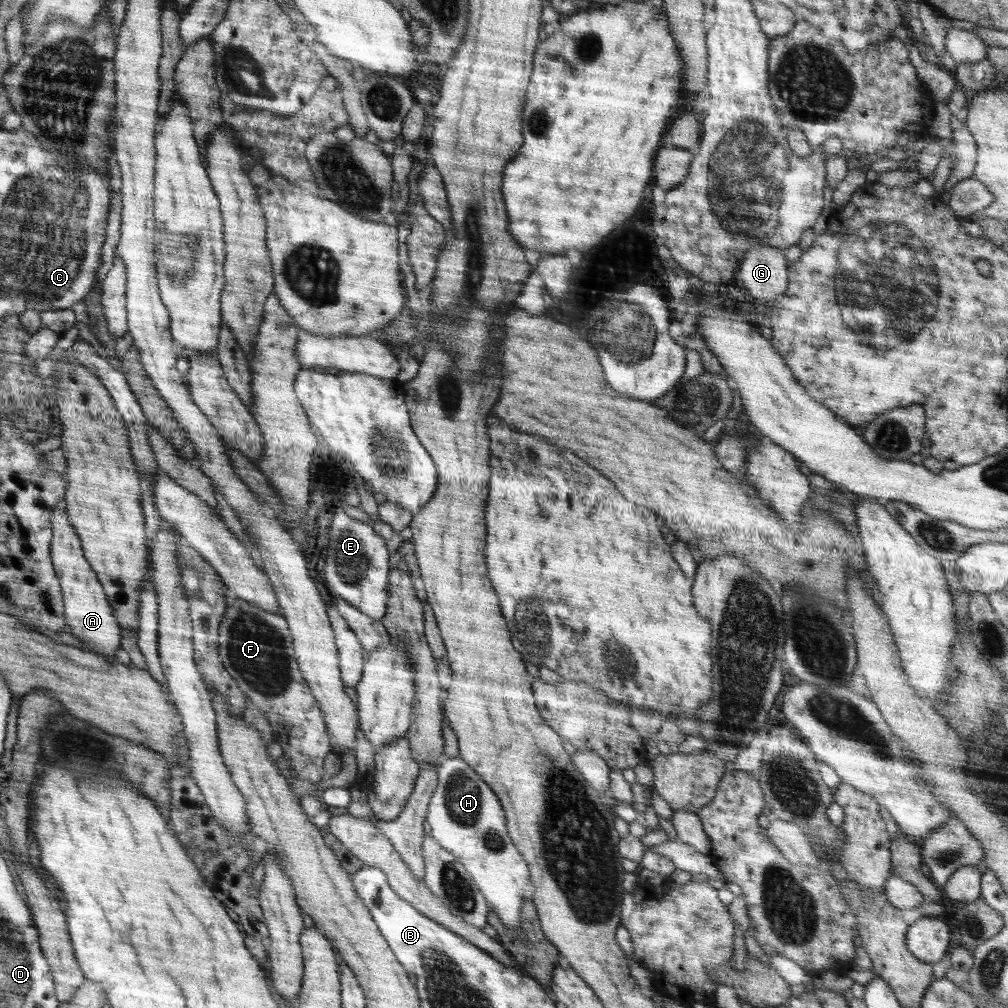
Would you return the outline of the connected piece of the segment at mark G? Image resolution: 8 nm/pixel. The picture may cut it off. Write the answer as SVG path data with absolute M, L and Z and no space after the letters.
M776 247L748 249L737 276L739 285L756 302L771 304L786 292L789 269L784 250Z

